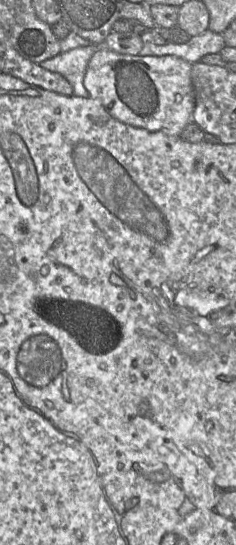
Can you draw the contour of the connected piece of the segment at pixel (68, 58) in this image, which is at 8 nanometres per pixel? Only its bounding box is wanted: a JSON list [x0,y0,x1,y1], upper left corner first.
[39,44,103,97]

